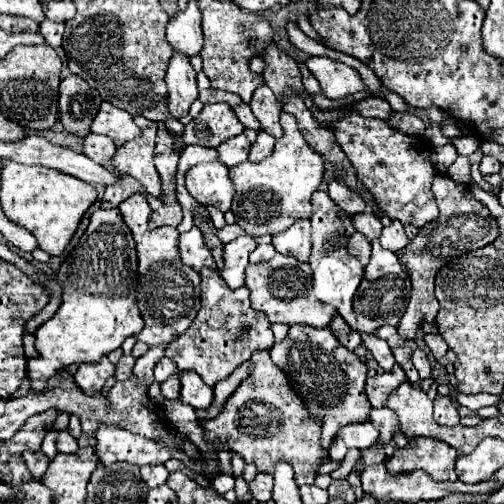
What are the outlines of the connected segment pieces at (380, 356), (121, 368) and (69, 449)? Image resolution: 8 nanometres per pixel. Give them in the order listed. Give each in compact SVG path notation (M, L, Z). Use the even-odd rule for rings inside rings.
M363 334L363 344L365 348L371 352L371 356L377 360L377 364L385 370L385 372L391 372L393 366L395 366L395 358L393 358L393 352L391 348L387 346L385 340L373 336L373 334Z
M121 356L121 360L117 362L117 370L115 370L115 378L117 380L127 380L133 376L133 366L135 366L135 358L133 356Z
M61 430L61 432L59 432L55 444L57 444L57 450L63 452L63 454L75 454L77 448L79 448L79 446L77 446L77 440L73 440L73 436L71 436L67 430Z

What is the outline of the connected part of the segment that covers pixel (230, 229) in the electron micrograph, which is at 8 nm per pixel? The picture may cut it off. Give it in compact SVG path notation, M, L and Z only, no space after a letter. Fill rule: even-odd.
M227 224L227 226L223 226L223 228L219 230L219 238L221 238L223 244L235 240L239 234L243 234L243 228L239 228L237 224Z

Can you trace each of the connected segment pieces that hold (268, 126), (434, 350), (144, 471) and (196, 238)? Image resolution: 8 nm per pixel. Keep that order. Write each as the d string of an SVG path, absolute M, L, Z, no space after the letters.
M261 84L255 92L253 92L253 100L251 100L251 110L255 114L255 118L259 118L261 130L279 138L283 134L283 128L279 124L279 116L281 116L281 104L277 100L277 96L271 92L271 88L267 84Z
M425 334L425 342L427 342L431 354L435 356L435 360L437 360L439 364L443 364L443 366L455 364L457 354L449 348L449 344L447 344L439 334Z
M141 466L141 478L145 480L145 484L149 488L157 488L161 484L165 484L169 472L165 466Z
M193 226L189 232L179 234L179 256L185 264L189 264L195 272L201 268L215 268L215 260L209 252L209 248L203 242L203 234L197 226Z

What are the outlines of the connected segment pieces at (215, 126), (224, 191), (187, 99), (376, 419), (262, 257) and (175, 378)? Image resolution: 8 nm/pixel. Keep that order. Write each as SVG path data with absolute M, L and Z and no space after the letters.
M225 102L205 104L197 118L193 118L183 132L185 144L201 144L217 148L221 142L241 134L245 128L239 124L233 108Z
M219 160L191 166L185 174L185 186L189 194L203 206L213 204L221 212L231 208L235 184L229 180L229 168Z
M173 52L169 58L165 82L169 88L169 112L173 118L181 118L189 112L189 106L197 100L197 84L195 70L189 64L189 58L181 52Z
M383 406L383 408L373 408L371 410L371 424L381 432L379 440L389 440L393 436L393 430L397 428L397 416L391 408Z
M259 244L253 252L251 252L251 256L249 256L249 262L251 264L259 264L259 262L269 262L271 258L273 258L273 254L275 254L275 248L273 248L273 244Z
M173 374L171 378L167 378L163 384L161 384L161 392L167 400L173 400L173 398L179 398L179 392L181 392L181 378L179 374Z

